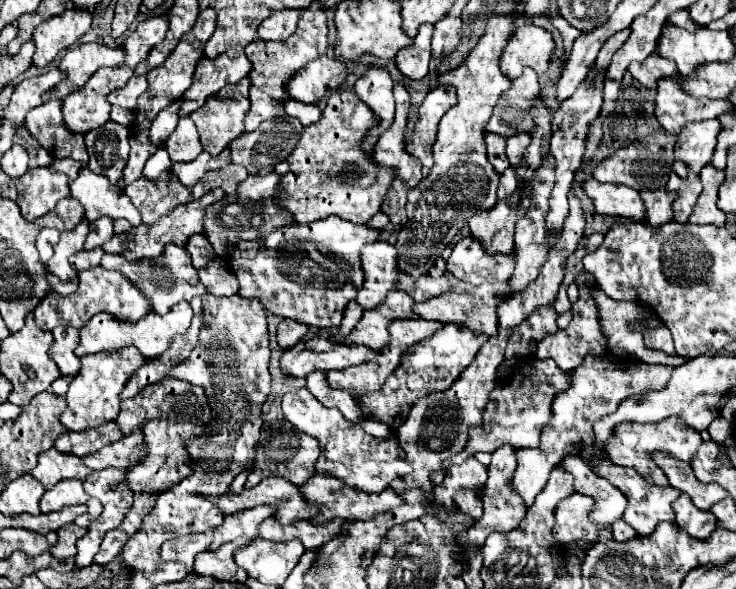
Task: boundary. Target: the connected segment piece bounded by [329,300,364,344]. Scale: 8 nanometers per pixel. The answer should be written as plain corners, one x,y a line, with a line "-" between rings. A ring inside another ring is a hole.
355,300
351,301
345,310
339,332
331,334
329,338
331,338
333,342
339,342
339,344
341,344
341,342
343,342
343,338
351,332
357,322
361,319
363,312
364,309

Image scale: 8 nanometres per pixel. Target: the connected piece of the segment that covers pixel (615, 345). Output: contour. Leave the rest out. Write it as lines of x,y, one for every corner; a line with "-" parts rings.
593,290
593,298
599,306
599,316
601,316
601,330
607,336
609,342
609,352
615,356
629,356
629,358
637,358
643,362
655,362
655,364
667,364
667,366
681,366
683,360
678,354
665,354
665,352
655,352
643,346
644,325
641,320
655,316
649,310
639,308
635,302
615,302
609,296
605,296
601,290

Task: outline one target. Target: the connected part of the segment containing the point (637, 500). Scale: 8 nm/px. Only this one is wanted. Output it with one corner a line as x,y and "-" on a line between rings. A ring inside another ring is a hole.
595,460
595,462
591,462
595,468
595,472
601,476
601,478
605,478
605,480
609,480
613,486
617,486
625,496
627,496
627,508
625,508
625,514
623,514
623,520
639,534
639,536
643,536
643,534
651,534
653,530
655,530
655,526
661,522
661,520
665,520
665,522
671,522
671,524
675,524
675,510
673,510
673,502
679,498
679,490
675,490
675,488
671,488
671,486
667,486
667,488
661,488
661,486
649,486
633,468
621,468
621,466
615,466
615,464
611,464
609,460

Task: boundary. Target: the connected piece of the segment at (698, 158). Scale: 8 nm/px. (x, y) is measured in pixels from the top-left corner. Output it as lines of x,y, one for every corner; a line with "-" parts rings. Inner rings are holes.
703,120
683,126
675,144
675,158
683,160
689,170
699,172
713,156
719,130
719,120

